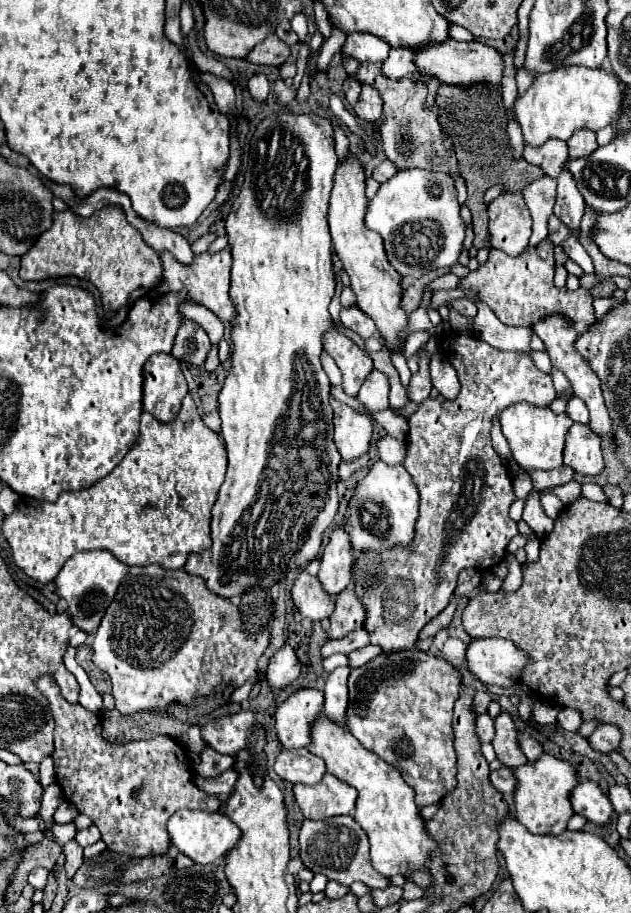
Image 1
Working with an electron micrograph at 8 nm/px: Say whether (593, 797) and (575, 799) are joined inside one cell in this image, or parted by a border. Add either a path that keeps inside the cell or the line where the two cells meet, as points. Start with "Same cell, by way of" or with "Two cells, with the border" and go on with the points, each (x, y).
Same cell, by way of (584, 799)

